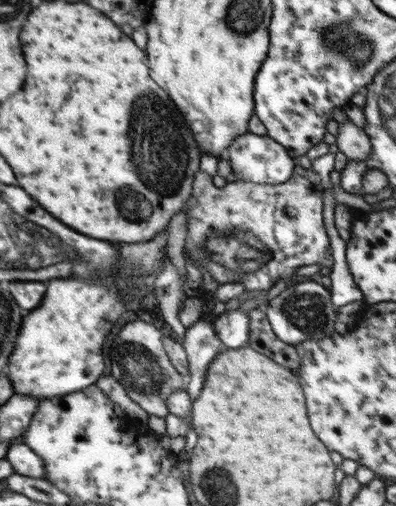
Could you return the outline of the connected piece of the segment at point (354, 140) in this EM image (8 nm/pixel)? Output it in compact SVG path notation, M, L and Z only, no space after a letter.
M338 118L338 133L332 150L339 150L348 160L362 160L370 156L373 145L370 136L347 118Z

